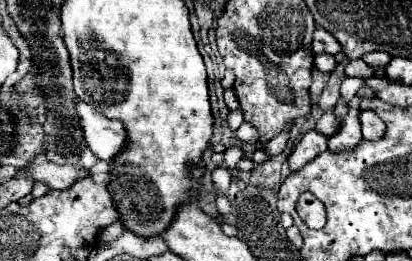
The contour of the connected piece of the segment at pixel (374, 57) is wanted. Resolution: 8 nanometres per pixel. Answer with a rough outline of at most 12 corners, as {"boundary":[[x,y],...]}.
{"boundary":[[383,51],[365,53],[363,61],[373,69],[383,69],[391,55]]}

